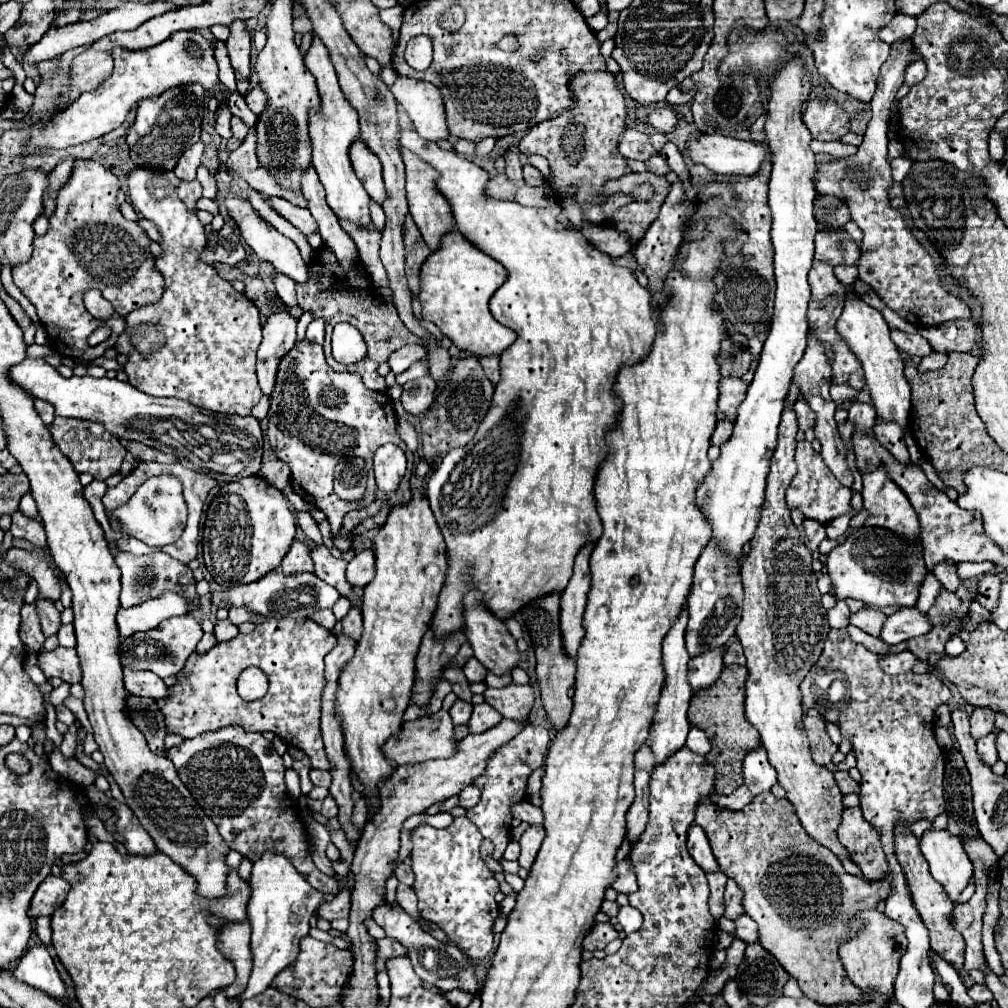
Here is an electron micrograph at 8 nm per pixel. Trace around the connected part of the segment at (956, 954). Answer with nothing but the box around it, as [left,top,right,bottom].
[896,830,964,970]

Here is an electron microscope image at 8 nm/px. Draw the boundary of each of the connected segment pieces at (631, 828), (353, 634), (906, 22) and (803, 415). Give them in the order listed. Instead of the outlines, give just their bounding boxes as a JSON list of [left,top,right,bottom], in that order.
[[626,770,650,844],[342,608,362,644],[878,14,916,44],[794,398,816,432]]

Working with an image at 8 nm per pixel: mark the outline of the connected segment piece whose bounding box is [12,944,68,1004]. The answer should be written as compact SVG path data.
M42 944L32 946L20 958L20 962L12 974L14 974L14 978L18 978L18 980L22 980L38 990L44 990L46 994L58 998L64 1004L68 1002L64 982L60 980L58 970L54 966L54 960L52 960L50 952L46 950L46 946L42 946Z

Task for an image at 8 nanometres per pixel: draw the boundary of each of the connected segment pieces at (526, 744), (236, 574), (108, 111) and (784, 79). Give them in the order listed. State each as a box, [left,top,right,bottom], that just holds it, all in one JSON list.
[[466,724,550,872],[204,476,296,588],[24,32,218,154],[698,56,818,562]]

